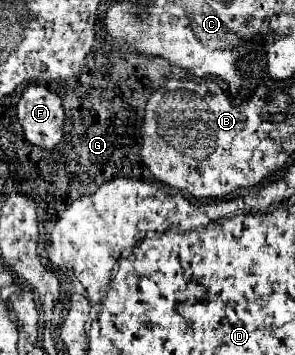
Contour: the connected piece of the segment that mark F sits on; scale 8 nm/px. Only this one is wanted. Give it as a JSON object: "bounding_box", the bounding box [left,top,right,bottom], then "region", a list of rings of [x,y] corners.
{"bounding_box":[18,85,64,149],"region":[[[28,85],[18,103],[18,119],[26,139],[43,149],[56,148],[64,135],[62,101],[44,85]]]}

